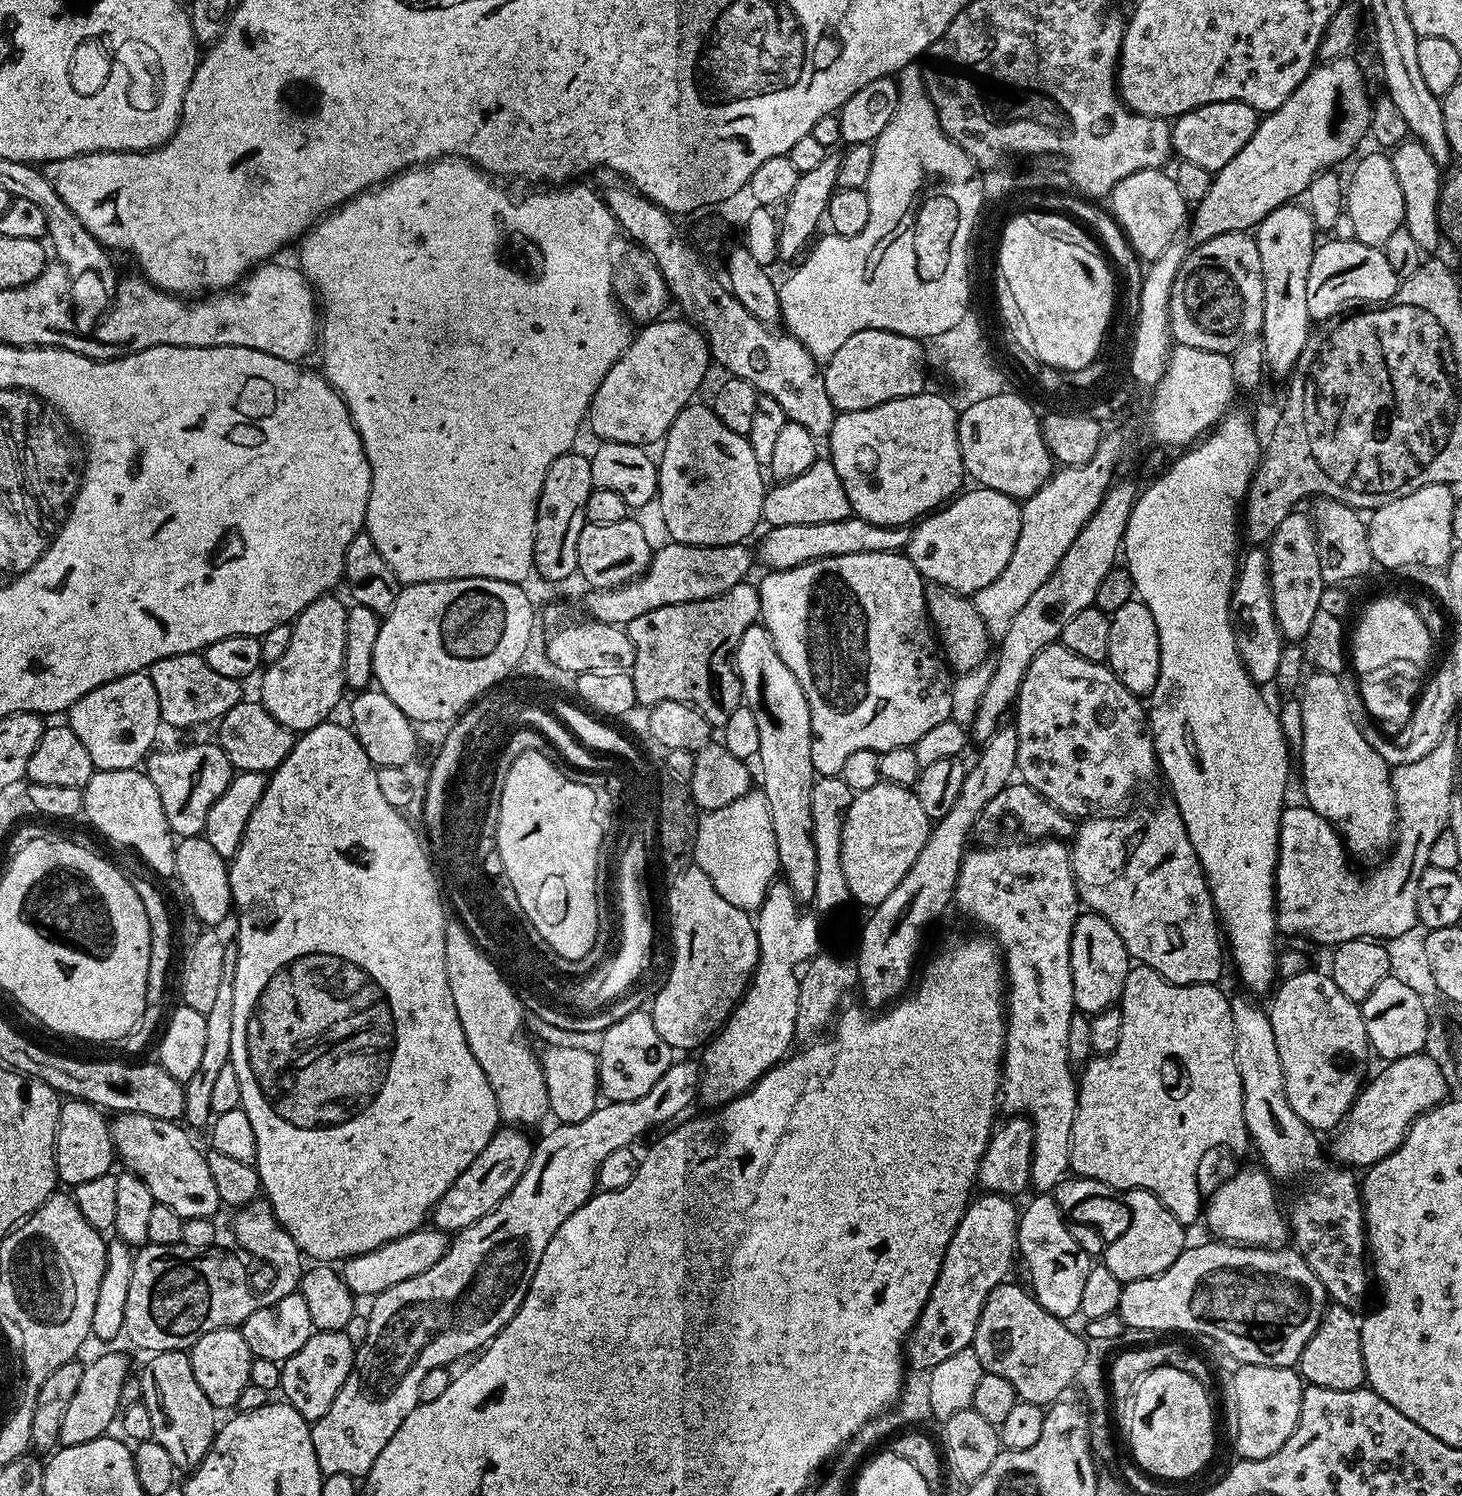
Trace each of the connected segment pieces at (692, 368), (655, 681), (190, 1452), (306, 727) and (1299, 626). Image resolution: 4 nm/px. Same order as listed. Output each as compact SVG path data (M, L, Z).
M657 318L645 323L640 333L631 337L628 349L610 366L606 378L598 386L598 390L592 395L592 401L588 407L586 417L587 427L592 427L592 432L597 441L626 442L627 444L659 445L667 436L674 418L684 408L693 403L692 395L701 391L704 375L710 367L710 353L708 342L704 333L697 325L687 319L664 320Z
M745 582L726 590L721 596L709 600L682 602L674 606L658 606L650 614L641 614L626 625L630 642L634 646L632 681L637 705L651 706L663 700L690 704L698 709L713 726L722 726L734 710L741 707L740 680L736 676L733 656L746 630L760 620L760 589L755 583Z
M158 1352L147 1357L144 1369L138 1373L140 1398L153 1426L151 1439L170 1454L176 1470L197 1468L206 1458L218 1431L218 1410L202 1394L198 1378L194 1378L191 1355L183 1352Z
M329 594L327 596L321 596L320 599L315 600L314 603L308 604L296 615L295 620L291 621L292 633L290 634L290 646L286 646L286 654L282 654L282 658L278 658L278 662L267 665L263 669L260 680L260 693L258 693L258 699L263 704L264 709L274 717L278 722L282 722L282 726L289 728L293 734L303 734L308 732L314 726L325 723L331 717L332 711L336 703L342 699L346 692L346 685L344 682L344 675L342 674L342 658L344 657L344 651L346 650L346 614L348 608L346 604L343 604L340 600L335 600L335 595Z
M1294 510L1289 516L1282 518L1278 530L1274 530L1266 545L1266 551L1274 614L1280 627L1280 635L1288 642L1303 641L1314 614L1320 611L1322 590L1326 586L1320 569L1313 517L1303 516L1300 510Z

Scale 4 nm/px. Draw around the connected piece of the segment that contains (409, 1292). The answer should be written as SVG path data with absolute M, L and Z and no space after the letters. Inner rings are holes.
M677 1059L666 1070L666 1074L654 1082L651 1090L642 1094L642 1098L634 1098L634 1102L604 1102L601 1108L593 1112L591 1109L580 1120L557 1123L557 1128L550 1129L540 1141L535 1141L532 1157L522 1178L514 1182L514 1190L510 1190L510 1194L506 1194L506 1198L502 1198L502 1202L498 1202L490 1214L455 1233L446 1254L442 1254L442 1258L438 1258L438 1262L426 1270L426 1274L406 1278L406 1282L390 1286L371 1301L372 1312L367 1313L368 1333L356 1349L350 1374L342 1390L338 1390L338 1398L334 1398L330 1410L326 1410L326 1414L322 1414L322 1418L311 1425L314 1454L324 1476L346 1474L363 1478L368 1475L370 1466L374 1466L374 1458L382 1456L386 1442L394 1438L394 1430L406 1422L406 1414L414 1411L420 1403L418 1386L422 1386L422 1378L426 1378L430 1370L452 1366L459 1356L471 1357L479 1353L489 1340L508 1327L510 1318L514 1318L524 1295L528 1293L528 1281L542 1253L546 1251L546 1245L559 1232L562 1222L566 1222L574 1210L578 1210L593 1196L597 1187L596 1171L615 1152L630 1147L651 1128L659 1124L671 1125L677 1118L683 1117L683 1112L692 1103L697 1103L699 1094L699 1063L695 1059Z

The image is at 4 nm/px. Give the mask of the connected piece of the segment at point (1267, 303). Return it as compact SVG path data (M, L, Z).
M1289 202L1278 206L1254 229L1264 279L1264 313L1258 335L1264 341L1267 371L1283 378L1291 377L1314 328L1312 315L1306 306L1306 278L1310 278L1310 262L1318 247L1318 229L1307 207L1300 205L1299 208L1298 205Z

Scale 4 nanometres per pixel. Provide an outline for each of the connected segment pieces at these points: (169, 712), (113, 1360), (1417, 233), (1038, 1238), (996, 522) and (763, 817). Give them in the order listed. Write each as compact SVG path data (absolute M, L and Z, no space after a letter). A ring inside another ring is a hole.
M187 652L154 662L150 669L154 690L158 690L160 718L172 728L196 728L199 724L219 722L240 700L245 699L241 681L216 673L200 652Z
M104 1352L97 1360L87 1361L82 1383L74 1393L74 1398L70 1398L70 1406L66 1406L66 1415L62 1417L60 1444L69 1448L105 1435L121 1411L122 1386L129 1378L128 1360L120 1352Z
M1415 138L1404 140L1391 149L1394 174L1398 177L1398 186L1402 186L1404 203L1404 228L1410 230L1414 242L1418 242L1420 251L1432 254L1442 241L1440 231L1440 190L1442 187L1442 165L1430 158L1430 150L1422 146Z
M1036 1194L1033 1197L1025 1208L1023 1205L1020 1212L1020 1224L1016 1228L1018 1256L1019 1259L1024 1259L1024 1264L1028 1267L1028 1280L1032 1283L1030 1292L1041 1304L1041 1308L1064 1321L1075 1312L1079 1312L1082 1306L1082 1289L1086 1282L1086 1274L1090 1274L1094 1260L1086 1250L1082 1250L1082 1246L1078 1246L1069 1221L1064 1221L1067 1220L1066 1214L1058 1206L1055 1195Z
M979 486L973 489L973 492L961 491L951 502L923 517L912 528L912 537L906 549L910 562L914 562L925 581L965 594L975 594L982 590L982 586L990 586L990 582L994 582L994 578L998 578L998 574L1006 570L1006 562L1010 562L1014 546L1018 542L1017 501L998 490Z
M749 790L742 798L734 798L734 802L701 815L694 864L714 882L714 890L730 906L738 906L749 914L760 909L780 872L778 846L770 826L770 806L763 790Z

